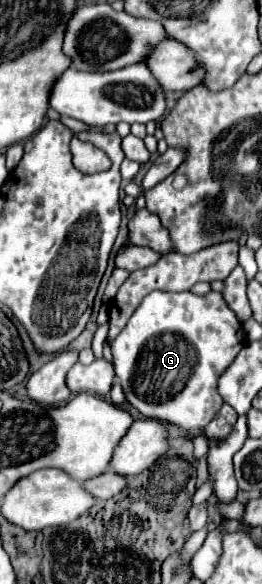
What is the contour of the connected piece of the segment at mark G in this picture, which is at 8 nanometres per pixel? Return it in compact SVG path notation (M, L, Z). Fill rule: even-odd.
M153 291L137 307L125 329L111 341L111 353L115 375L119 377L129 405L149 419L171 423L187 431L199 431L219 413L223 405L223 399L217 393L219 377L233 363L243 343L243 327L237 315L227 307L221 293L209 291L207 295L195 295L191 291Z

